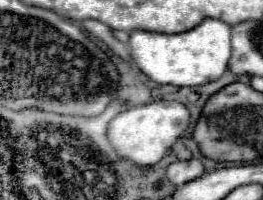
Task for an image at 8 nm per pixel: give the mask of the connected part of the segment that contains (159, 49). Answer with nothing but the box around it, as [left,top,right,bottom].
[129,19,231,87]

